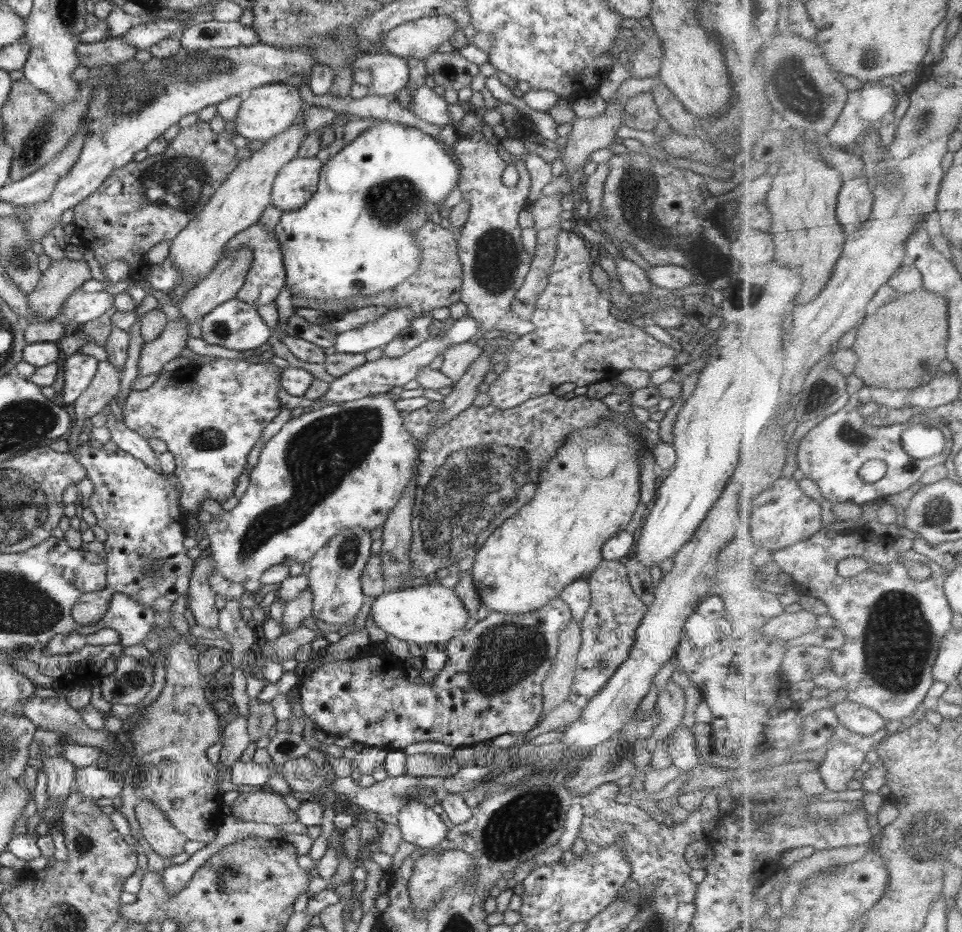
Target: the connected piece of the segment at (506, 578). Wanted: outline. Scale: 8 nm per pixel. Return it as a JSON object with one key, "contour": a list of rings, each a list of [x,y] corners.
{"contour":[[[613,412],[607,418],[599,420],[596,424],[588,428],[575,430],[564,442],[563,445],[557,450],[557,453],[543,464],[541,472],[540,483],[534,491],[534,497],[522,507],[520,511],[512,518],[506,520],[490,537],[486,543],[478,550],[475,555],[475,564],[472,569],[474,576],[473,583],[479,594],[481,604],[483,604],[489,611],[501,612],[502,614],[524,614],[539,609],[541,606],[552,602],[566,588],[567,584],[576,582],[577,580],[587,580],[590,575],[594,573],[594,569],[602,563],[602,547],[604,543],[614,539],[614,536],[626,528],[632,516],[634,515],[638,503],[640,502],[640,467],[639,467],[639,450],[641,449],[642,436],[639,428],[633,424],[631,418]]]}

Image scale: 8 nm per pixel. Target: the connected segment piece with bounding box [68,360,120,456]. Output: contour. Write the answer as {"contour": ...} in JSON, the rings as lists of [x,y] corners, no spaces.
{"contour":[[[107,360],[100,361],[96,374],[88,385],[88,388],[74,403],[76,418],[72,421],[72,435],[68,439],[69,452],[74,456],[75,446],[81,443],[78,440],[78,436],[82,432],[82,428],[84,428],[84,420],[101,412],[118,392],[120,392],[119,368],[116,368]]]}

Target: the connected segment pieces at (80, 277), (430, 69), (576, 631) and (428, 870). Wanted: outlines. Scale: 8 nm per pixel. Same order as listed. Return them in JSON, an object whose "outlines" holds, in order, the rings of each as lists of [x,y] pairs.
{"outlines":[[[[64,258],[52,262],[42,273],[36,289],[26,296],[33,317],[54,319],[60,314],[63,302],[81,289],[86,280],[94,283],[90,266],[84,259]]],[[[457,50],[444,54],[435,53],[424,60],[428,76],[445,91],[470,87],[472,80],[480,75],[480,68],[468,62]]],[[[575,620],[558,635],[558,652],[543,682],[543,714],[568,700],[573,691],[577,654],[581,646],[580,625]]],[[[444,850],[437,855],[428,854],[421,856],[417,860],[415,870],[407,884],[408,896],[413,908],[415,908],[415,912],[425,914],[435,904],[435,900],[439,900],[447,888],[450,888],[457,882],[461,882],[461,878],[467,876],[471,872],[471,868],[475,868],[475,862],[472,856],[464,851]]]]}

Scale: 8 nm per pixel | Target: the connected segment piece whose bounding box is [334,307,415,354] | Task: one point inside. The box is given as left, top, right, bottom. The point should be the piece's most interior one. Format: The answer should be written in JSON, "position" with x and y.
{"position":[377,334]}

